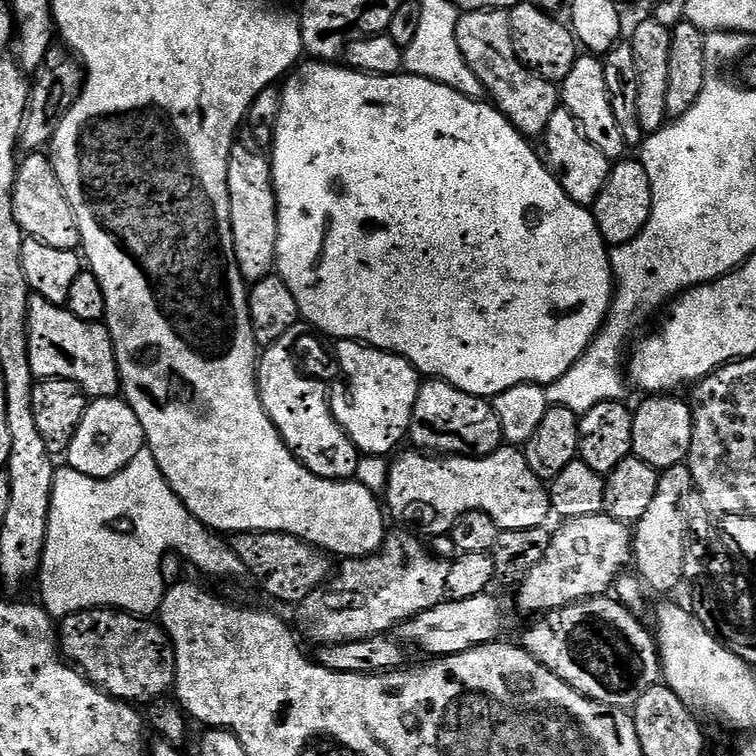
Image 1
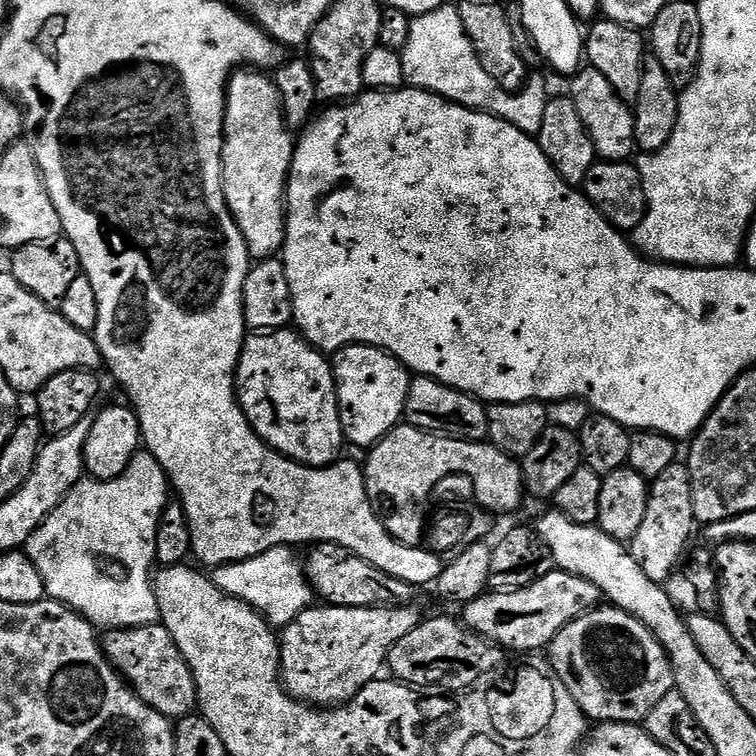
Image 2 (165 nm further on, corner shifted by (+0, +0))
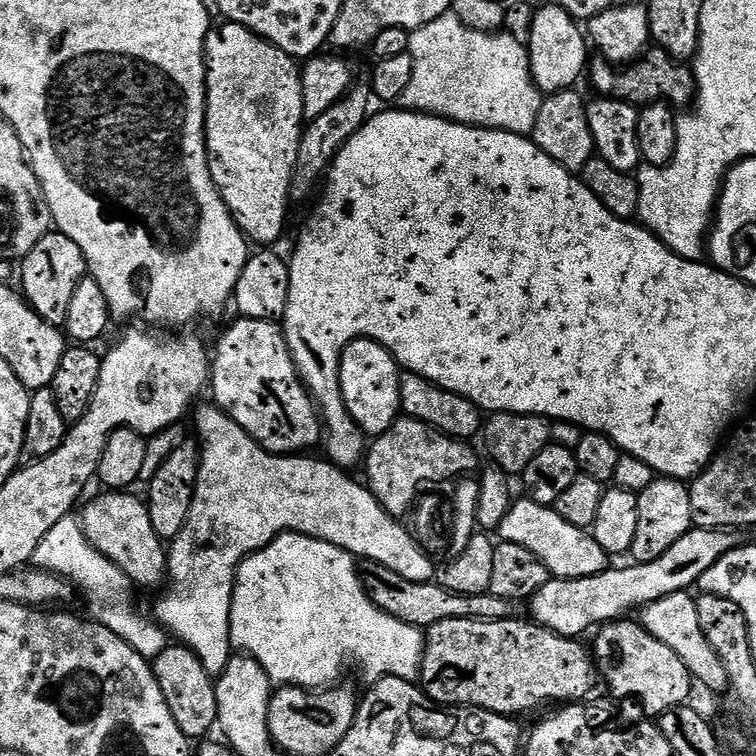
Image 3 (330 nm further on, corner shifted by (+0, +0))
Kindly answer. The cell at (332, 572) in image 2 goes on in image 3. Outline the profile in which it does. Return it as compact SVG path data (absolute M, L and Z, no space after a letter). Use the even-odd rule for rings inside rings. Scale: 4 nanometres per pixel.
M373 560L363 561L362 579L364 589L371 596L374 606L378 606L386 614L421 630L426 630L430 626L450 618L507 620L513 615L513 601L493 596L491 592L473 596L454 594L435 582L410 582L406 578L402 578L402 574L394 574L394 570L386 570L386 566Z

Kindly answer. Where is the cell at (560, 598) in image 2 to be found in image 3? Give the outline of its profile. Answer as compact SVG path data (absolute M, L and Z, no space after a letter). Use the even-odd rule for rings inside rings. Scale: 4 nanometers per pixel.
M694 526L685 536L678 538L678 542L674 542L674 546L670 546L670 550L662 554L662 558L654 558L654 562L632 562L629 563L629 568L609 566L604 571L586 578L550 578L546 586L542 586L542 590L532 595L531 619L560 636L583 637L582 634L587 628L595 629L597 626L611 624L625 614L635 613L645 604L658 602L658 598L666 598L666 594L687 592L693 586L699 585L702 574L706 574L706 570L710 570L710 566L714 566L718 558L741 547L740 536L741 533L736 530Z

